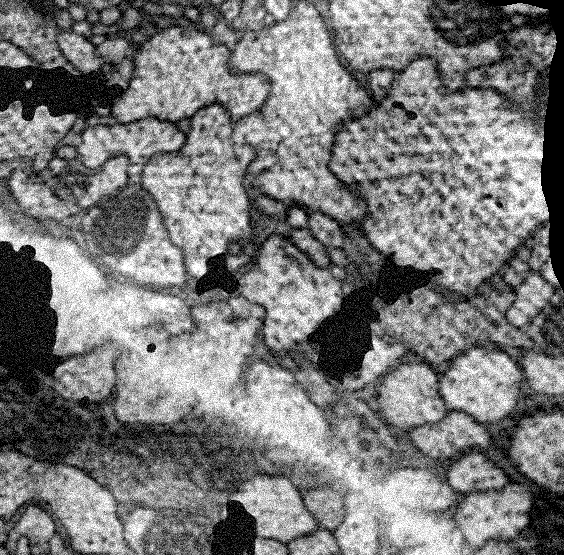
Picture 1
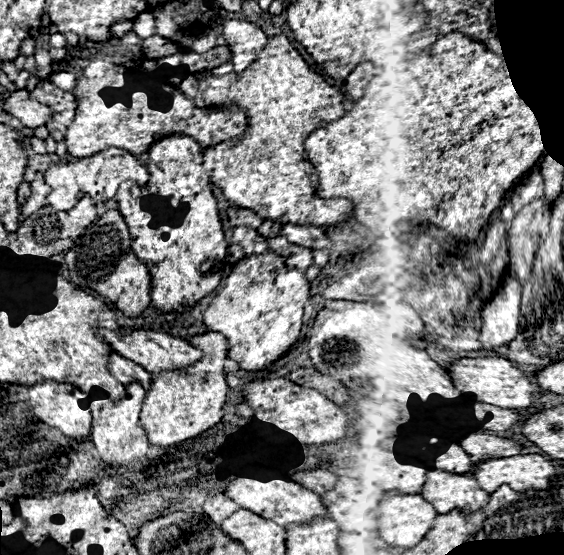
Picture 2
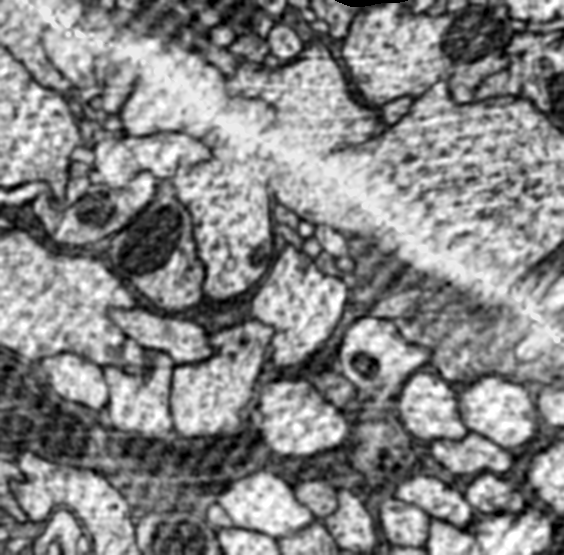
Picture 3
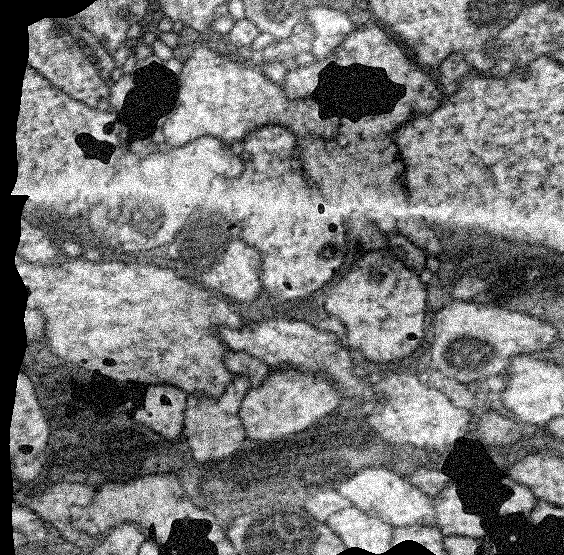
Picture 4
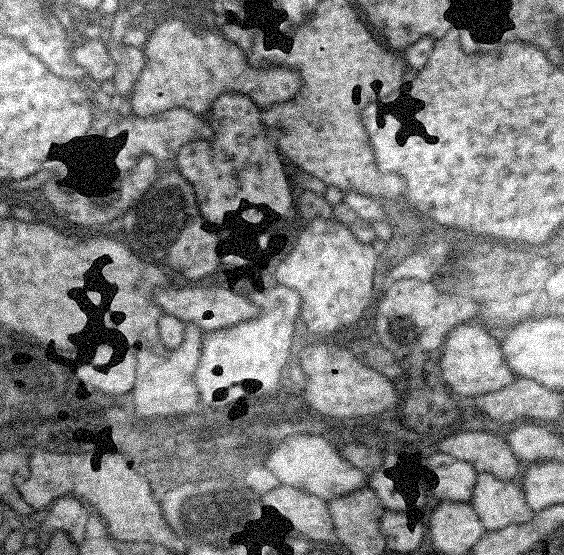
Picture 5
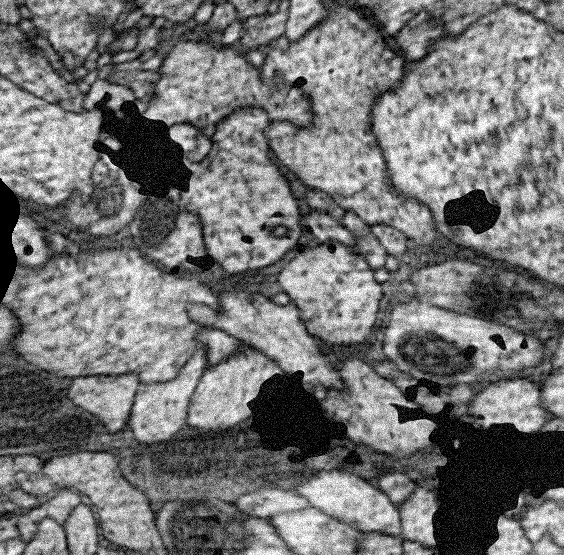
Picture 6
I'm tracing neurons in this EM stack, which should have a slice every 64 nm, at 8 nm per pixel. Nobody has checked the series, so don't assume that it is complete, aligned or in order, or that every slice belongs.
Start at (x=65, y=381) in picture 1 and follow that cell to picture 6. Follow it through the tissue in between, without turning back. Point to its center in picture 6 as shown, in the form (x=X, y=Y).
(x=111, y=397)

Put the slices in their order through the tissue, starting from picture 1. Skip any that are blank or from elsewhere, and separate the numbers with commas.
1, 3, 5, 2, 4, 6

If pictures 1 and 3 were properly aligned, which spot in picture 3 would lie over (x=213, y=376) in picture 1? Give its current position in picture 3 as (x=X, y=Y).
(x=217, y=400)

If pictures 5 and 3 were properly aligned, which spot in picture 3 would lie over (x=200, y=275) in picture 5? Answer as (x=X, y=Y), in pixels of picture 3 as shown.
(x=178, y=306)

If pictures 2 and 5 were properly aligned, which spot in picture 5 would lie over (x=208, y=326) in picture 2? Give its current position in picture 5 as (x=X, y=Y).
(x=279, y=284)

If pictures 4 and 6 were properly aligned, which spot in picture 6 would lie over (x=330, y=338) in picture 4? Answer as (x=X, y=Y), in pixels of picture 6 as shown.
(x=283, y=309)

